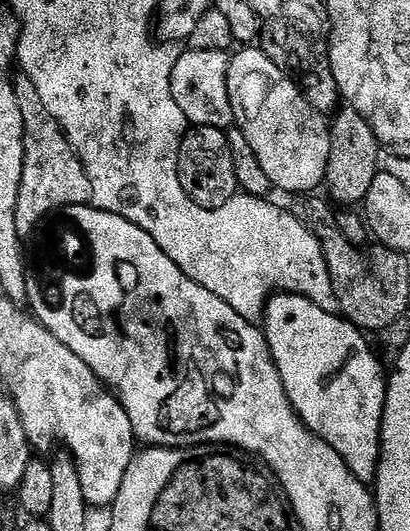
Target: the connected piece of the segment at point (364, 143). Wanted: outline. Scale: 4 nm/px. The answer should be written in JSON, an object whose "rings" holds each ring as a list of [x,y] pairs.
{"rings":[[[352,108],[345,109],[339,109],[333,115],[333,117],[335,116],[334,122],[332,118],[329,123],[330,151],[328,152],[324,186],[325,189],[330,189],[329,197],[339,207],[354,208],[365,203],[368,188],[372,188],[372,180],[376,180],[379,173],[377,156],[380,151],[380,143],[372,132],[368,120],[364,120],[364,116],[360,116],[360,112],[356,112]]]}

